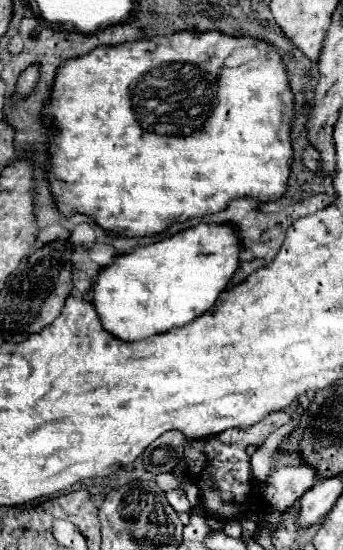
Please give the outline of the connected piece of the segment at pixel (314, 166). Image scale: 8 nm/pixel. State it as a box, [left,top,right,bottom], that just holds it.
[302,147,320,172]

